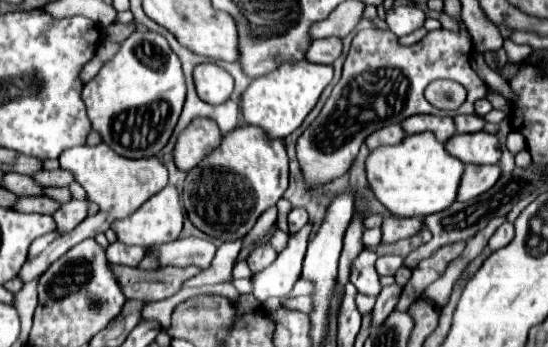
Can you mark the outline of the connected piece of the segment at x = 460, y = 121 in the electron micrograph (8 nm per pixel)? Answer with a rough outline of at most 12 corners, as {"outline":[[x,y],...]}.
{"outline":[[477,114],[455,116],[457,132],[479,132],[485,120]]}

